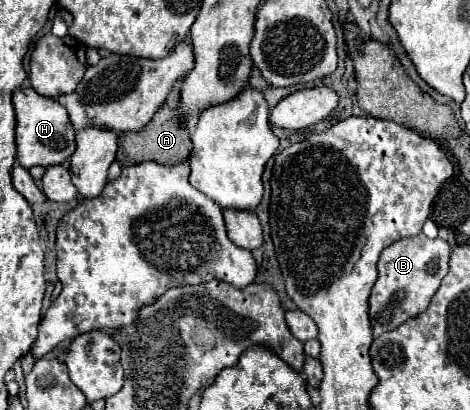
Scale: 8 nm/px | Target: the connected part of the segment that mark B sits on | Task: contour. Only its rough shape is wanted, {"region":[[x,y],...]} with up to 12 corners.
{"region":[[425,234],[381,252],[375,338],[429,306],[451,246]]}

